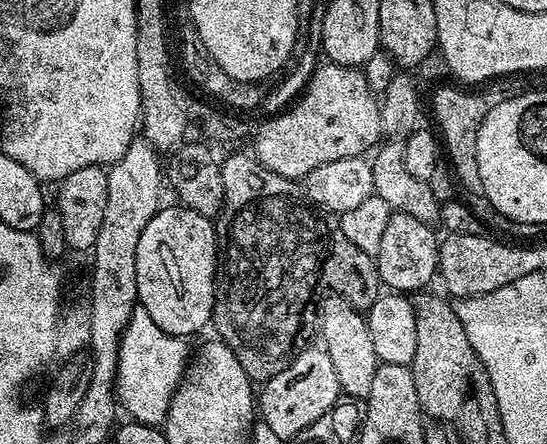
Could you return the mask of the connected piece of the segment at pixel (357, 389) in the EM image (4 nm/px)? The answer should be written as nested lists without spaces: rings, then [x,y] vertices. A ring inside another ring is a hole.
[[[335,294],[325,297],[320,304],[320,336],[324,339],[324,352],[330,354],[330,362],[334,362],[334,374],[338,374],[341,393],[348,398],[366,398],[370,394],[370,385],[378,361],[365,313],[361,309],[359,312],[351,304],[351,299]]]

